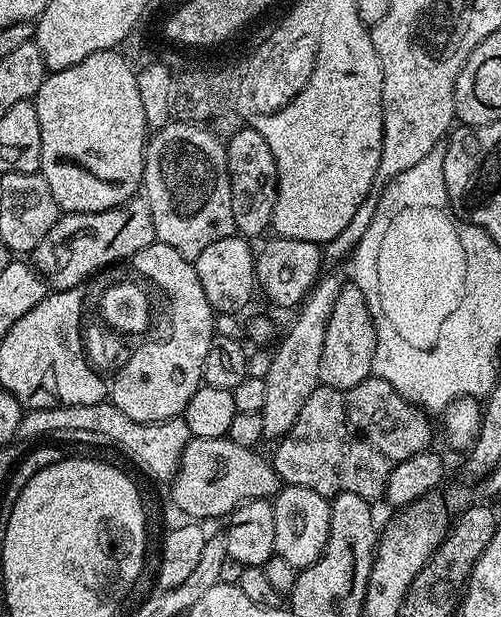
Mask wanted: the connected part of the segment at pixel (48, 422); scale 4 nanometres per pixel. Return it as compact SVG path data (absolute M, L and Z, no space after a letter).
M106 400L99 404L79 404L78 406L52 406L51 408L43 408L42 410L30 410L23 416L23 420L19 424L18 439L37 438L33 440L41 440L44 434L57 434L60 430L70 430L73 436L93 436L89 434L98 434L98 439L106 438L109 442L114 442L143 473L149 478L154 478L157 482L172 483L177 469L181 463L183 452L187 448L190 440L189 429L185 423L184 417L178 416L168 418L162 422L140 422L139 420L131 420L131 416L127 416L124 412L119 412L119 408L115 408L112 400Z

